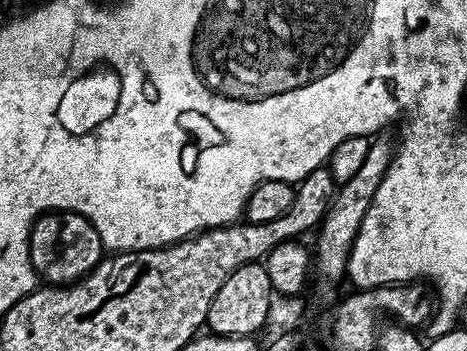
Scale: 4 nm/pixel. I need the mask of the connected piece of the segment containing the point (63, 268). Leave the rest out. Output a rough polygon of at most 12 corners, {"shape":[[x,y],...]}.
{"shape":[[36,219],[29,255],[47,285],[71,285],[105,250],[89,219]]}

